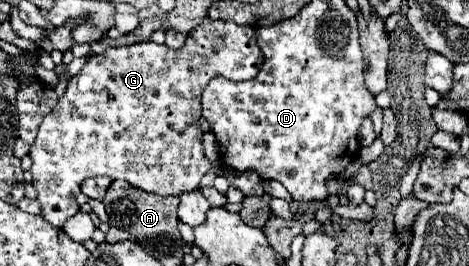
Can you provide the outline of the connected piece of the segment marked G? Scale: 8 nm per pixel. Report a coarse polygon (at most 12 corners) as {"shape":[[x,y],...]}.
{"shape":[[253,27],[91,55],[43,119],[33,187],[53,227],[87,177],[195,191],[203,89],[247,81]]}

